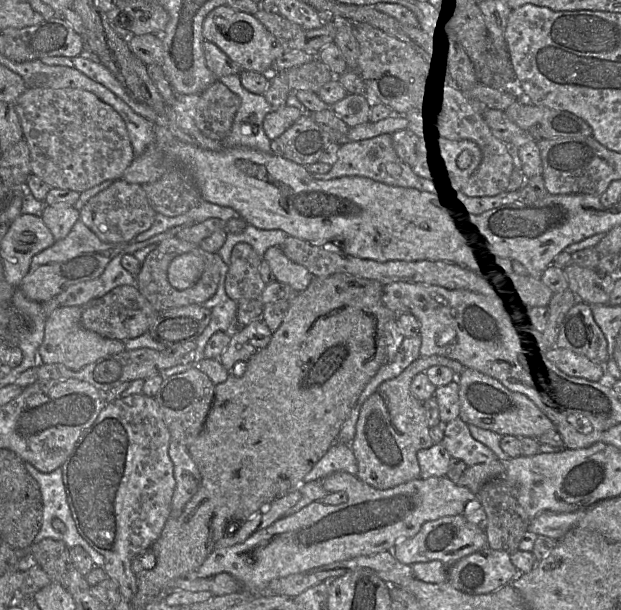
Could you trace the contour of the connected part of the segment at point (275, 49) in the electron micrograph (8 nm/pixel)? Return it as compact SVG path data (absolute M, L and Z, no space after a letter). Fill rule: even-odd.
M227 5L212 10L203 22L203 38L219 47L242 71L270 74L274 61L285 52L285 42L278 40L253 15L235 11Z

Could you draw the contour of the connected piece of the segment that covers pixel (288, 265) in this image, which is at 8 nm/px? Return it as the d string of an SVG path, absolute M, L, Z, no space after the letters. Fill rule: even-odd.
M279 247L268 248L262 259L267 262L276 280L290 286L294 293L304 291L314 279L306 268L289 260Z

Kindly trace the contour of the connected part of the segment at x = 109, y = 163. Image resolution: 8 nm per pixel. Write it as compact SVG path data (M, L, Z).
M28 87L13 104L20 120L23 139L29 148L30 171L54 189L83 192L105 181L121 179L135 158L123 118L112 106L89 91Z

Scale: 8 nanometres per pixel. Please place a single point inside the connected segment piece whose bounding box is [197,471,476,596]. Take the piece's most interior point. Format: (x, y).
(371, 520)

